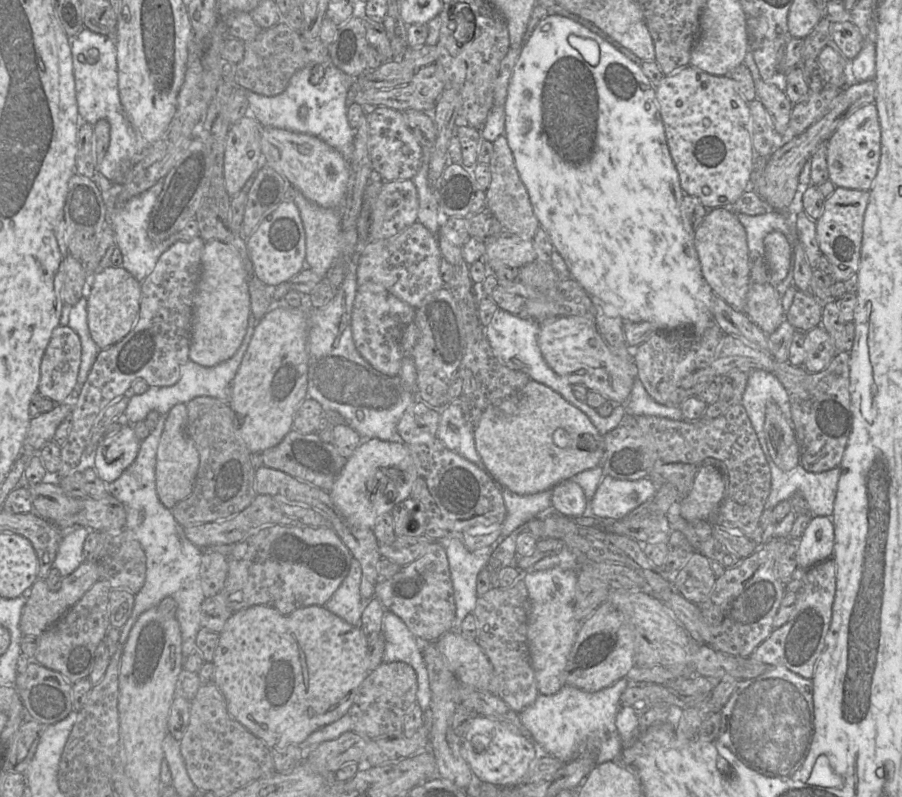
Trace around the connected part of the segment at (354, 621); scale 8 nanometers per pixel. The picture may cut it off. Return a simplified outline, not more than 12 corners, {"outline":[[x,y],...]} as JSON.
{"outline":[[352,558],[347,576],[324,605],[359,626],[364,608],[361,565]]}

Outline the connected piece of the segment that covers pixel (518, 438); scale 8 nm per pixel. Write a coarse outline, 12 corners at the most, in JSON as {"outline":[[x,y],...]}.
{"outline":[[530,380],[474,427],[483,469],[519,495],[599,465],[591,420]]}

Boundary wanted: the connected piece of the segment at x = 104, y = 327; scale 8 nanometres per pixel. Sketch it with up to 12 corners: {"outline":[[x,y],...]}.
{"outline":[[124,267],[95,272],[84,297],[100,350],[140,311],[141,282]]}

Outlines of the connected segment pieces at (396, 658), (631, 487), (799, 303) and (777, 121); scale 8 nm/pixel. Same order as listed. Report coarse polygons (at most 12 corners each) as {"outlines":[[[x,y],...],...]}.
{"outlines":[[[387,610],[382,663],[404,662],[414,669],[415,703],[428,710],[431,690],[423,642],[400,617]],[[604,475],[588,512],[622,520],[651,500],[650,478]],[[797,290],[787,322],[804,333],[821,326],[823,304]],[[775,82],[754,83],[775,131],[789,127],[793,104]]]}

